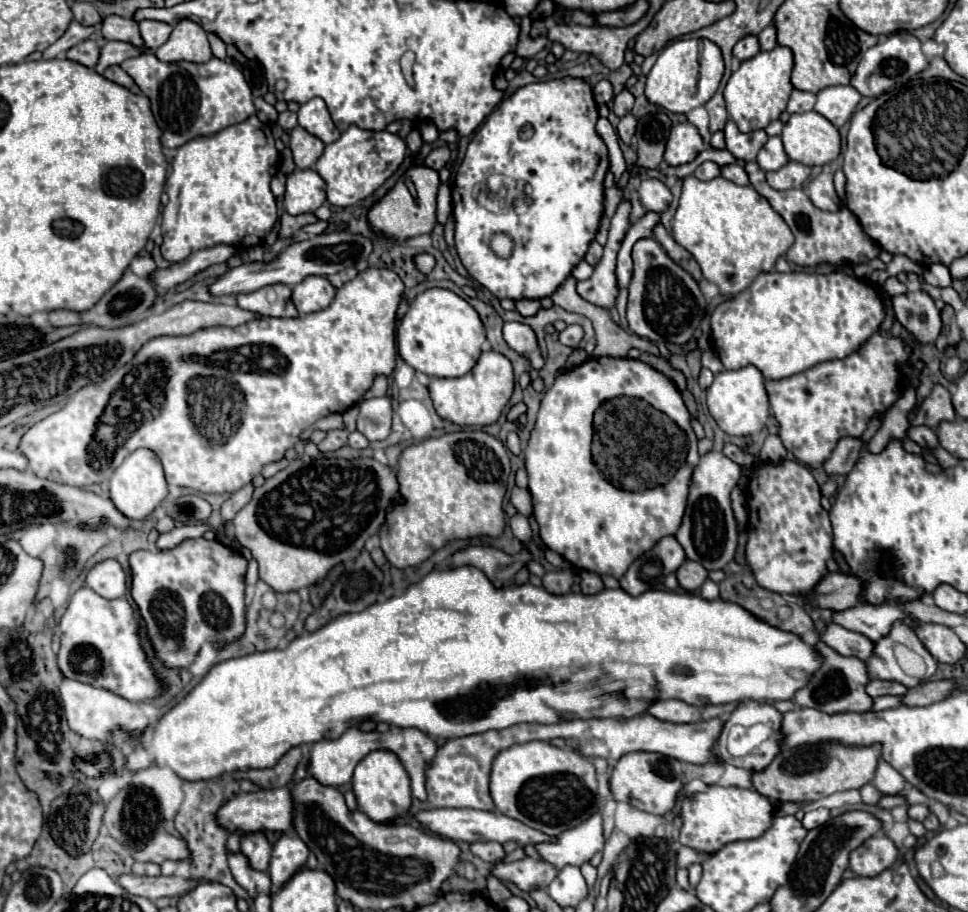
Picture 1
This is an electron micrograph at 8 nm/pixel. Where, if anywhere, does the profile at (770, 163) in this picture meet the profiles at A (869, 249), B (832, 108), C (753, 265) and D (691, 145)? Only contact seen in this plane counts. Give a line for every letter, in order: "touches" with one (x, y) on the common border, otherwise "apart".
A: touches (759, 166)
B: apart
C: apart
D: apart

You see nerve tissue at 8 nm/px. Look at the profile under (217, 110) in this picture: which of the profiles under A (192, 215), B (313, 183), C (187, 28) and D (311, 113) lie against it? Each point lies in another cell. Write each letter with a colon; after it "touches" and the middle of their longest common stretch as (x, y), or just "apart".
A: touches (216, 132)
B: apart
C: touches (180, 60)
D: apart

